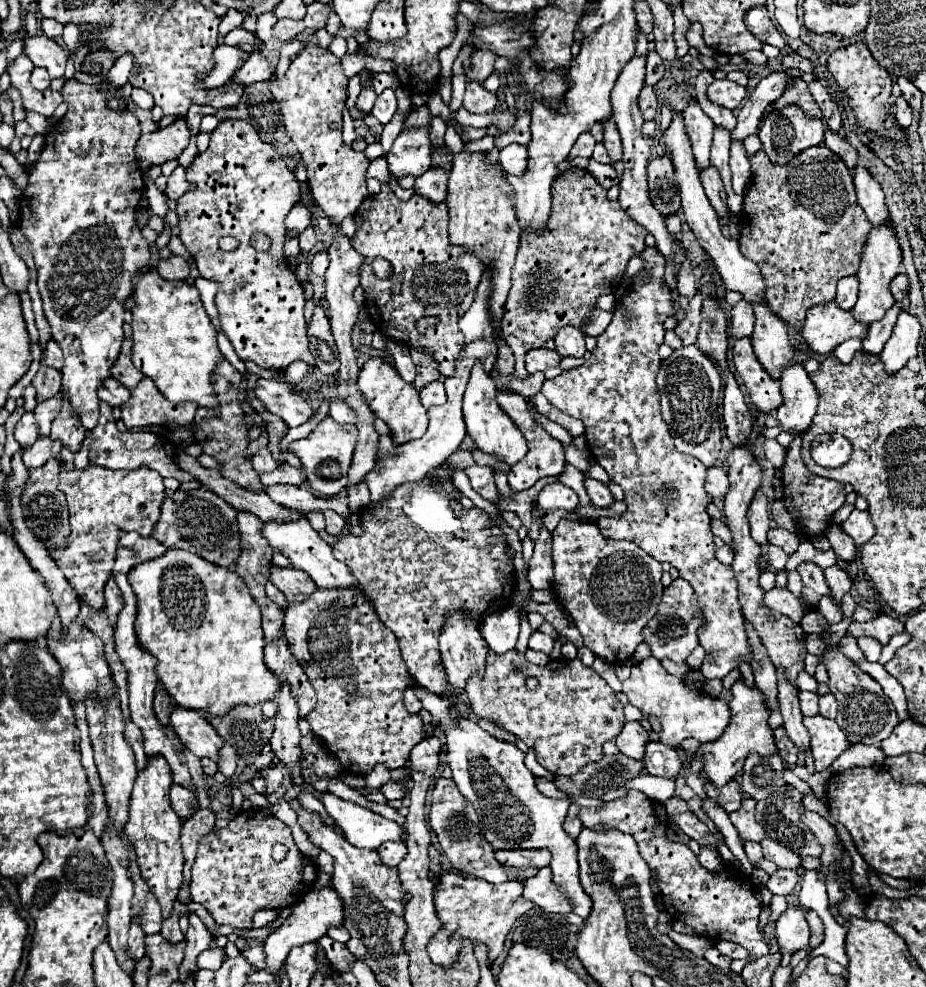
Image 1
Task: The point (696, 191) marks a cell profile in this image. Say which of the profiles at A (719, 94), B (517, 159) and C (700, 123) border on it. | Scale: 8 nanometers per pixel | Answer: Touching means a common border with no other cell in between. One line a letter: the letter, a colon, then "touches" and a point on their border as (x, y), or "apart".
A: apart
B: apart
C: touches (688, 144)

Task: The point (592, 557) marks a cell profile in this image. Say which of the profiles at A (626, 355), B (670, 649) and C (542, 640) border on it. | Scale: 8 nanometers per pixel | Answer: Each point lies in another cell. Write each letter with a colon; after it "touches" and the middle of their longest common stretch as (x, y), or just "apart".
A: touches (626, 540)
B: touches (653, 616)
C: apart

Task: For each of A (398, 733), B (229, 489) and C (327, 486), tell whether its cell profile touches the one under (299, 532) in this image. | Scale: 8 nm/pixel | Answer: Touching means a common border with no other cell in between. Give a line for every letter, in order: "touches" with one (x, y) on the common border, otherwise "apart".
A: touches (337, 588)
B: touches (294, 521)
C: apart

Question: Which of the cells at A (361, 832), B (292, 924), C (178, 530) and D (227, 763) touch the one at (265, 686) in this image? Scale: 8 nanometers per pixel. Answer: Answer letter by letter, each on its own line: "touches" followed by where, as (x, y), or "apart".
A: apart
B: apart
C: touches (199, 557)
D: apart

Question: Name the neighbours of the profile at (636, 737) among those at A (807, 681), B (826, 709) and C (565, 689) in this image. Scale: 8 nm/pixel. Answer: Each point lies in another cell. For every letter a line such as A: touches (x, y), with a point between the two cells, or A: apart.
A: apart
B: apart
C: touches (621, 729)

